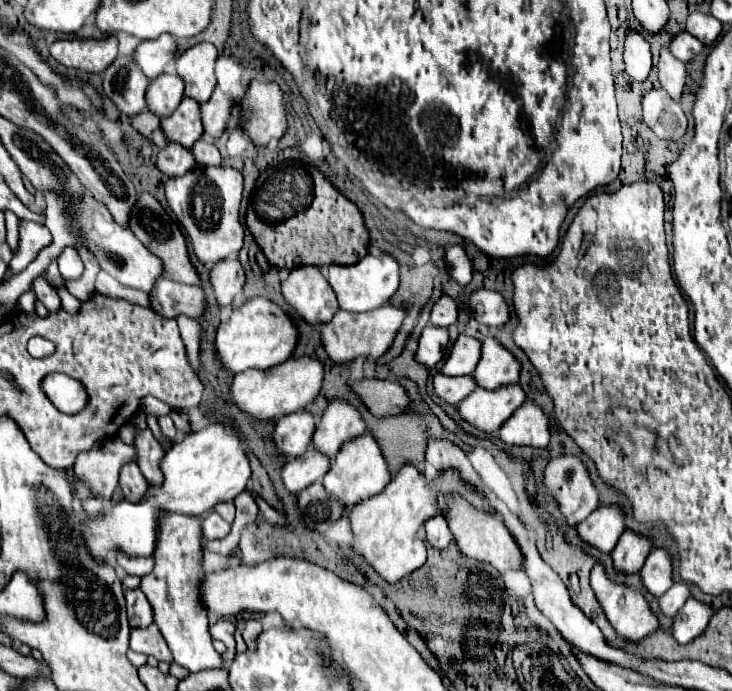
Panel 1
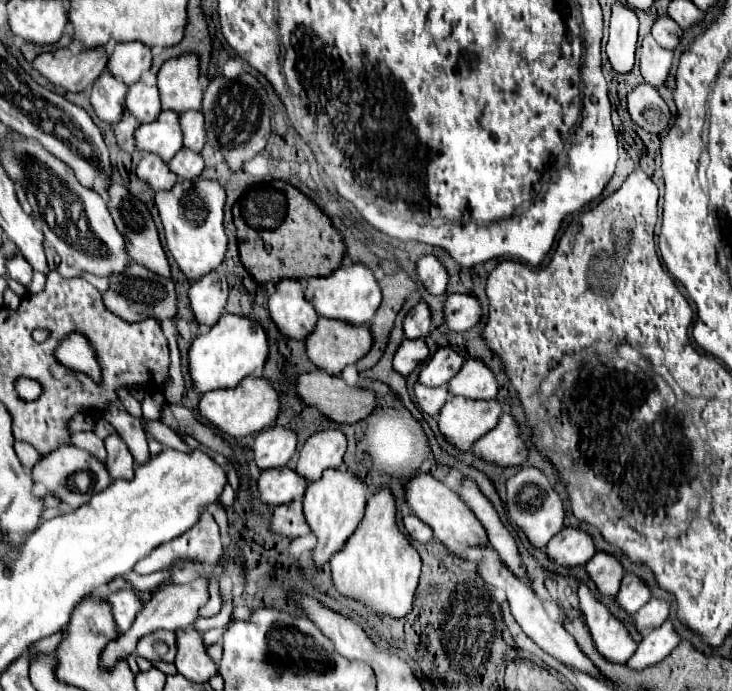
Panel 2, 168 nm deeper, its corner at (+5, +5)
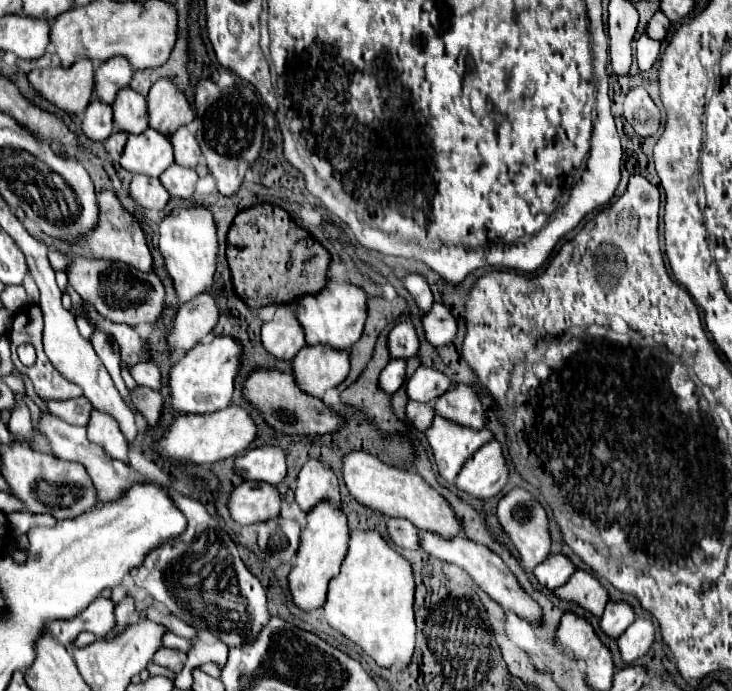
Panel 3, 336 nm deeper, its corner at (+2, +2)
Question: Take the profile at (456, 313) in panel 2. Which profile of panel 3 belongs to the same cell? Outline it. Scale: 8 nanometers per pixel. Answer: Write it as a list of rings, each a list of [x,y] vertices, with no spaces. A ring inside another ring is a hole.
[[[442,303],[432,305],[432,309],[422,317],[422,325],[424,325],[424,331],[426,331],[426,339],[436,347],[452,343],[456,333],[458,333],[456,317]]]

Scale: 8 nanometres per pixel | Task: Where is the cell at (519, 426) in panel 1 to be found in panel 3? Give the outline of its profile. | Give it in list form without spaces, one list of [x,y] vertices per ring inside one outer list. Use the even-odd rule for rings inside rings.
[[[492,439],[482,445],[458,473],[456,485],[462,491],[468,491],[476,497],[494,497],[502,491],[508,481],[508,463],[502,455],[502,445]]]

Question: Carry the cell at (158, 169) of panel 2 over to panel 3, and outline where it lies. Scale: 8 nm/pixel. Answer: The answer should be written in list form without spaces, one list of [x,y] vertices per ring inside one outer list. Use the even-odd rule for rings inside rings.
[[[142,173],[134,175],[130,183],[130,195],[144,209],[164,209],[170,199],[170,193],[166,193],[160,179],[152,179]]]

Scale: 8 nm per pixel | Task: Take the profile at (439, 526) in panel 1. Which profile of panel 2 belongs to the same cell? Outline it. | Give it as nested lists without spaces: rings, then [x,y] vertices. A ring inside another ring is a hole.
[[[413,514],[403,516],[401,522],[403,522],[403,528],[405,528],[405,532],[407,532],[407,536],[409,536],[411,540],[417,540],[417,542],[421,542],[421,544],[433,540],[433,530],[429,530],[429,526],[425,526],[425,524],[423,524],[419,518],[415,518]]]

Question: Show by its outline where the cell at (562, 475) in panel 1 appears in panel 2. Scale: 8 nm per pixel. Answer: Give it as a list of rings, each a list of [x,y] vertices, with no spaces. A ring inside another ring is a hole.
[[[523,468],[507,480],[507,516],[511,524],[523,530],[535,550],[545,548],[547,542],[563,528],[563,504],[537,468]]]

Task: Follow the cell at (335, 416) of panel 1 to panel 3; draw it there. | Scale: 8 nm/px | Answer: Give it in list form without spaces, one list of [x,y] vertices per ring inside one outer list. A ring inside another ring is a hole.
[[[308,459],[300,469],[294,495],[302,511],[310,511],[322,499],[332,499],[340,503],[338,477],[334,469],[322,459]]]

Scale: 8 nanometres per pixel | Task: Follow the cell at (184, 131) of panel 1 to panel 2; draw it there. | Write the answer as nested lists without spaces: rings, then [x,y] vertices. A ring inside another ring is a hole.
[[[161,112],[155,122],[141,124],[135,130],[135,144],[137,150],[159,154],[163,162],[169,162],[183,146],[179,116],[175,112]]]

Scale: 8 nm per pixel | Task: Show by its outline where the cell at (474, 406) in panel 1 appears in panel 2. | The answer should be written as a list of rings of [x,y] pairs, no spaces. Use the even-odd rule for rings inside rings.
[[[451,398],[439,412],[437,426],[445,440],[459,452],[467,452],[483,434],[499,422],[501,406],[497,400],[475,402],[469,398]]]

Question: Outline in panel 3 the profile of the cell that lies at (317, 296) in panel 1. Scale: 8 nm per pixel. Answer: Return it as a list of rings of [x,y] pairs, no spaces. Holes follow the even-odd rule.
[[[278,305],[274,319],[262,325],[262,343],[276,359],[294,359],[306,345],[304,329],[290,305]]]

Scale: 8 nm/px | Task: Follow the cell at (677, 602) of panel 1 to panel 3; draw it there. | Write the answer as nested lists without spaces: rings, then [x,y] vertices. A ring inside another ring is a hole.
[[[636,617],[636,621],[618,637],[620,653],[626,663],[632,663],[648,653],[654,643],[654,629],[656,627],[648,617]]]

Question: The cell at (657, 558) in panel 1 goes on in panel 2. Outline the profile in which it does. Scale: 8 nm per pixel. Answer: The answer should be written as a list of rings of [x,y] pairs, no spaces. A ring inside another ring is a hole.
[[[625,576],[621,582],[621,590],[615,596],[615,602],[627,614],[635,614],[645,602],[649,602],[649,598],[651,590],[637,576]]]

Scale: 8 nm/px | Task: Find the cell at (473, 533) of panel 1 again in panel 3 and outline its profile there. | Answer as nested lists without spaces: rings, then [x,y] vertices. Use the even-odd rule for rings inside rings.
[[[352,451],[344,459],[344,481],[350,491],[350,495],[366,505],[372,507],[388,517],[400,517],[412,521],[418,529],[438,533],[440,537],[454,537],[462,533],[462,521],[452,509],[452,505],[434,489],[430,487],[416,471],[398,469],[392,465],[386,465],[378,457],[362,451]]]

